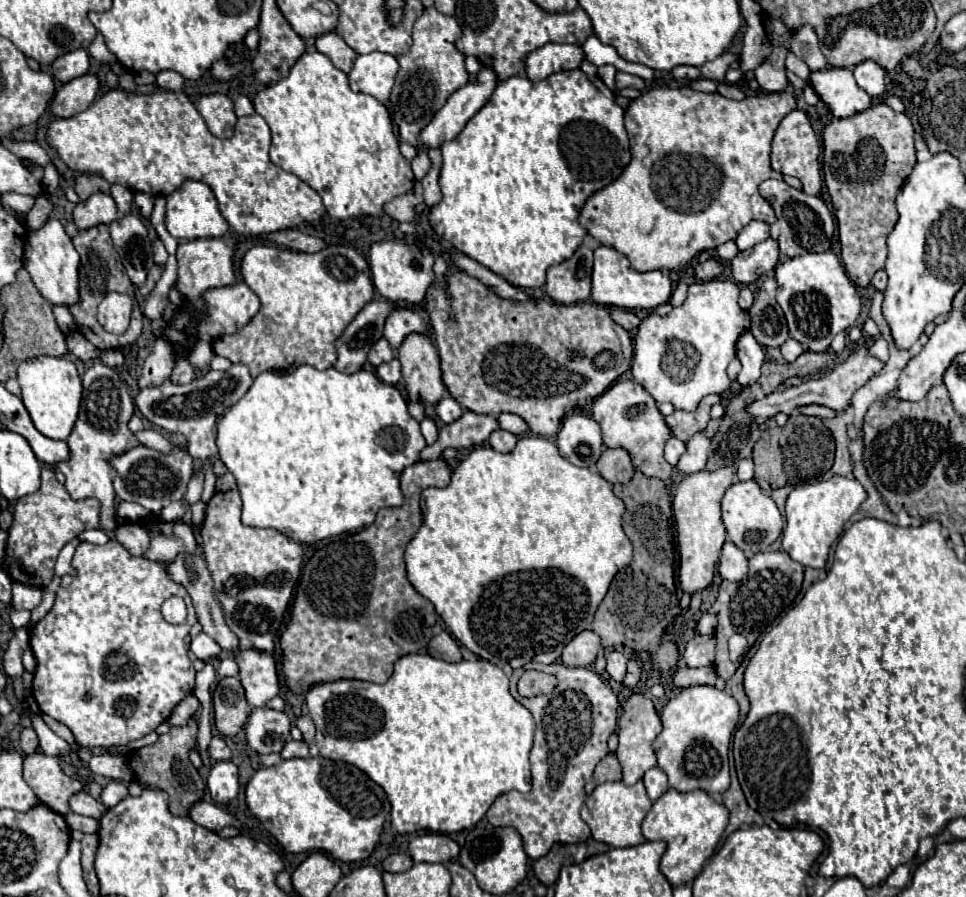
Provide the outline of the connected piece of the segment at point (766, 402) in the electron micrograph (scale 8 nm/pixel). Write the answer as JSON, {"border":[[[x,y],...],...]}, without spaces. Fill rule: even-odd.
{"border":[[[857,342],[849,354],[849,358],[841,364],[837,364],[829,374],[821,376],[819,380],[809,380],[809,382],[803,382],[799,384],[797,388],[787,388],[783,392],[773,392],[771,396],[765,396],[763,400],[757,400],[755,404],[749,404],[747,406],[747,412],[751,412],[751,416],[755,418],[773,418],[775,414],[783,412],[783,414],[791,414],[795,408],[801,408],[801,406],[809,406],[809,404],[821,404],[821,406],[827,406],[835,412],[845,412],[849,408],[849,400],[853,396],[853,392],[857,388],[861,388],[863,384],[867,384],[875,374],[879,374],[883,370],[885,362],[871,356],[869,354],[869,346],[867,344],[861,344]]]}

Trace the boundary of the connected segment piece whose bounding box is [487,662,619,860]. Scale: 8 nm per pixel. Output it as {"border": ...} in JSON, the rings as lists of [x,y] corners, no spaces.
{"border":[[[561,662],[531,668],[553,674],[557,686],[551,694],[521,698],[517,694],[517,680],[523,668],[511,674],[511,694],[535,718],[535,744],[531,750],[533,788],[527,794],[511,790],[495,800],[487,818],[493,826],[513,826],[523,836],[523,846],[529,858],[545,856],[553,844],[579,844],[591,836],[589,826],[581,820],[579,810],[585,800],[585,784],[591,780],[595,766],[609,754],[607,740],[617,726],[619,700],[611,686],[589,668],[567,668]]]}

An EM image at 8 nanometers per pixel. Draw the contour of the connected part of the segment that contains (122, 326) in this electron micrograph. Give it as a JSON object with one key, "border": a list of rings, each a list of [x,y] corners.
{"border":[[[109,292],[97,310],[99,324],[111,334],[123,334],[129,328],[129,316],[133,310],[133,298],[119,292]]]}

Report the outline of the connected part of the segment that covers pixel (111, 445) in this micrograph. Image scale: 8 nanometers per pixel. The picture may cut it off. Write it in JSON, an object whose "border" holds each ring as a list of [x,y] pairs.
{"border":[[[101,362],[87,368],[83,374],[83,400],[79,418],[71,436],[67,438],[69,458],[65,462],[55,464],[55,472],[65,474],[65,488],[73,500],[83,498],[97,498],[101,502],[101,528],[105,532],[113,532],[117,526],[115,518],[115,490],[113,478],[115,468],[109,464],[113,456],[121,456],[131,448],[141,446],[141,442],[129,430],[129,418],[135,412],[135,404],[127,394],[127,386],[121,382],[115,368],[109,368]]]}

